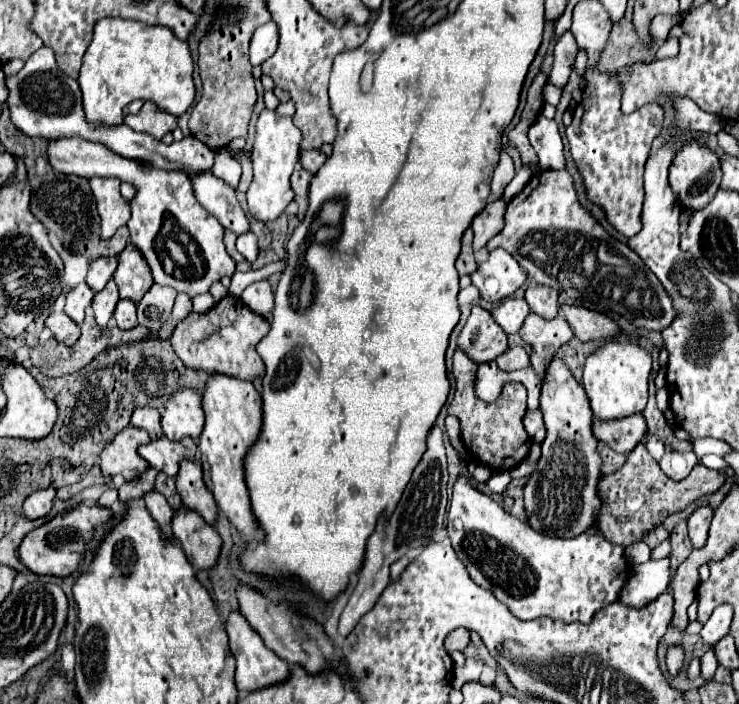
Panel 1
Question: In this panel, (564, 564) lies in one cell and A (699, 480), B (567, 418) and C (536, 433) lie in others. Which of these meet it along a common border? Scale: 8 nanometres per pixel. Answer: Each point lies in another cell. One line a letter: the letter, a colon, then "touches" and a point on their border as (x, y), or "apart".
A: touches (608, 538)
B: touches (556, 537)
C: apart

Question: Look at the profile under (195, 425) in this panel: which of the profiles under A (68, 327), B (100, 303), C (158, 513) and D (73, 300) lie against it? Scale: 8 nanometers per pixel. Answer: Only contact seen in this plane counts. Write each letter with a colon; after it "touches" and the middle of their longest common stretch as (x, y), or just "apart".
A: apart
B: apart
C: apart
D: apart

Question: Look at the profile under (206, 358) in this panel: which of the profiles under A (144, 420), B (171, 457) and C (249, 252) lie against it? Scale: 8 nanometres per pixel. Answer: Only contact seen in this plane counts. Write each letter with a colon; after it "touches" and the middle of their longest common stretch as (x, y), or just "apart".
A: apart
B: apart
C: apart

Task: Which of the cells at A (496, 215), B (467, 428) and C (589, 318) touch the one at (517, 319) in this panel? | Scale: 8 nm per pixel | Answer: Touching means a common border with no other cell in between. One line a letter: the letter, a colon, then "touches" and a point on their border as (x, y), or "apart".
A: apart
B: apart
C: apart

